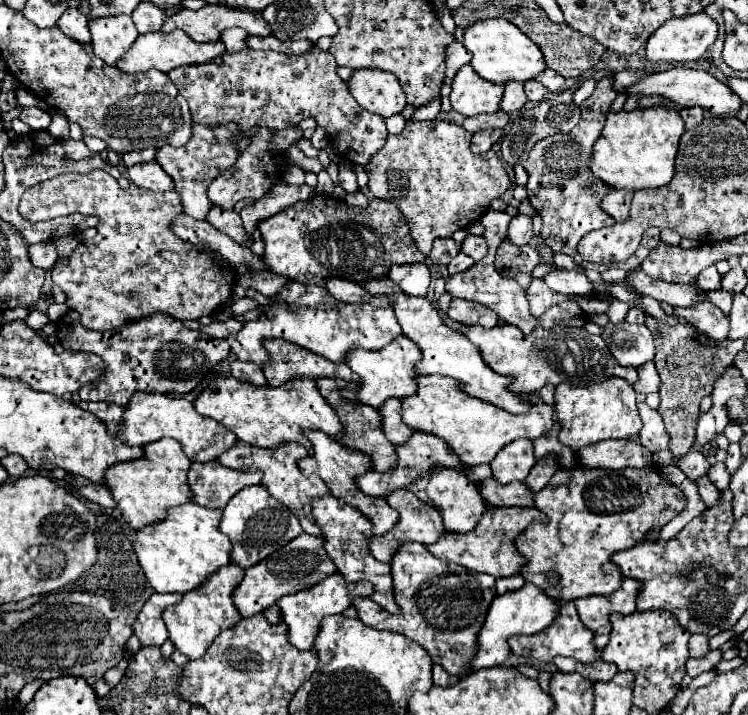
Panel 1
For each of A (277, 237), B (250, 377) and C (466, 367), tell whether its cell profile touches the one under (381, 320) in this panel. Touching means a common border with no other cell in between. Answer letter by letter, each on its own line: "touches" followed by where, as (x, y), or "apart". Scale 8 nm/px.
A: touches (308, 285)
B: touches (248, 362)
C: touches (393, 310)

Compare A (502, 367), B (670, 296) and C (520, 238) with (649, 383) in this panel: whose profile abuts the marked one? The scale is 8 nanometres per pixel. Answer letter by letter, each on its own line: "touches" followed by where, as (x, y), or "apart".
A: touches (637, 376)
B: apart
C: apart

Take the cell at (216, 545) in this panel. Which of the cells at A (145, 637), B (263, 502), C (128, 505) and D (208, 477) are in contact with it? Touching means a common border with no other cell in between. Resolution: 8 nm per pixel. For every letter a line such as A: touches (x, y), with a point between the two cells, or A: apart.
A: touches (168, 592)
B: touches (227, 535)
C: touches (165, 516)
D: touches (207, 506)

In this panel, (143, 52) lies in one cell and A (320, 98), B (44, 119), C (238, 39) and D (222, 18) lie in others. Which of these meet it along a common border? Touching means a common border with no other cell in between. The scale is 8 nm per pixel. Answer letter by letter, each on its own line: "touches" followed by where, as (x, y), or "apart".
A: touches (196, 63)
B: apart
C: touches (224, 44)
D: touches (189, 36)

